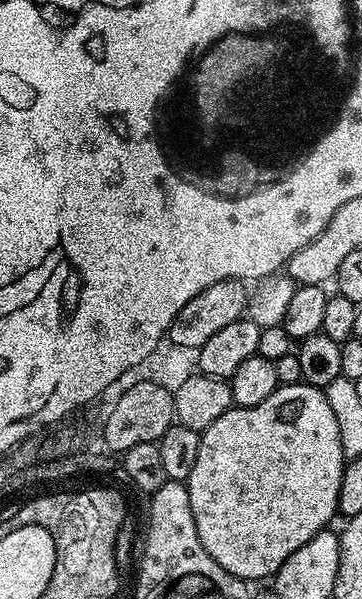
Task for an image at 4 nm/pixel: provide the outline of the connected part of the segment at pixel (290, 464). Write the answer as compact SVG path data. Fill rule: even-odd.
M305 382L284 384L272 394L268 394L268 398L264 398L264 402L260 402L260 406L229 408L224 414L220 414L220 418L216 418L216 422L212 422L212 426L208 426L208 430L201 432L200 454L196 458L196 466L192 469L189 480L185 481L186 489L190 492L196 534L200 534L200 542L204 546L204 550L208 550L208 554L212 554L212 558L216 558L216 562L220 562L220 566L224 566L224 570L228 570L228 574L239 576L241 580L253 582L253 580L262 580L265 576L266 579L273 577L274 573L280 570L280 566L284 566L286 559L292 554L296 554L296 550L300 550L300 546L304 546L304 542L316 538L316 534L320 534L329 525L326 523L336 516L343 467L344 457L340 446L340 430L336 426L336 417L332 414L332 406L328 406L328 398L323 389L314 388Z

